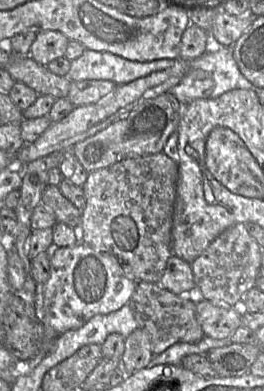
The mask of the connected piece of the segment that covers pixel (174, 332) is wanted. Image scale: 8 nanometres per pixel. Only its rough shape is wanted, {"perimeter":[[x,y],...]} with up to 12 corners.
{"perimeter":[[138,281],[130,304],[154,355],[204,337],[194,295]]}

